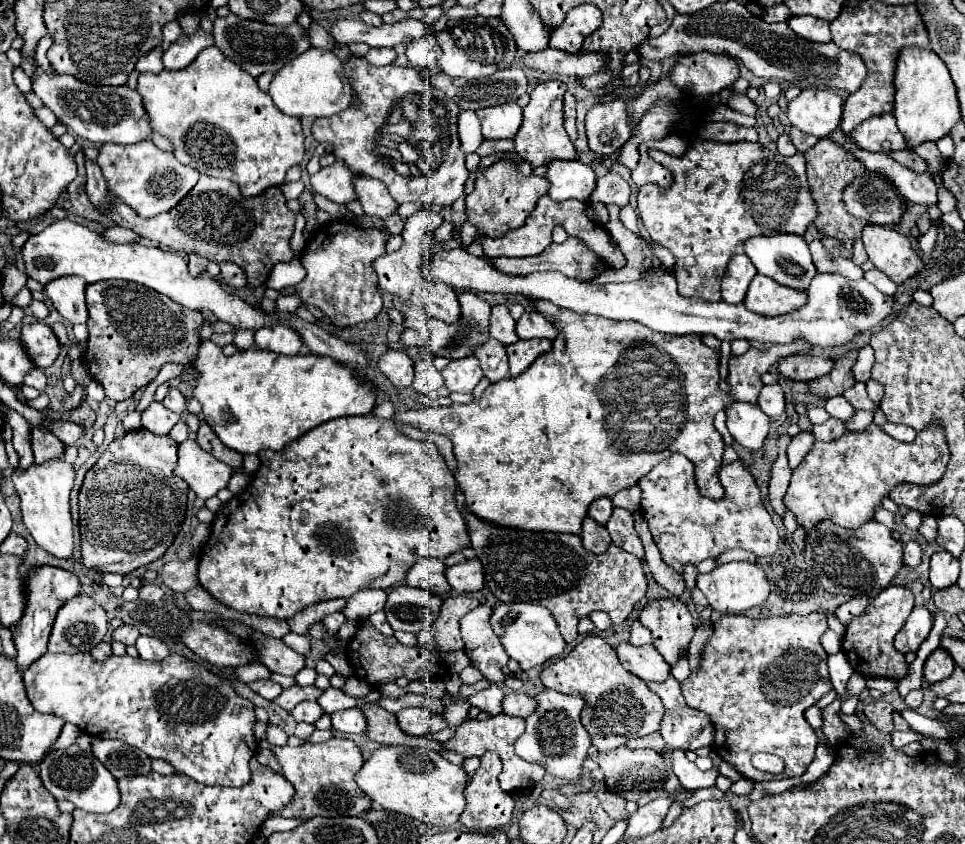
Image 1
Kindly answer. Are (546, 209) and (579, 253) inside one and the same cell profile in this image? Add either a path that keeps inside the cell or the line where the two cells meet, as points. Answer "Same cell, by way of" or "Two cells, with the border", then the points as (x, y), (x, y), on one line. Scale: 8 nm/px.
Two cells, with the border (569, 237), (580, 238), (580, 241), (585, 242), (585, 244), (587, 244), (587, 246), (591, 248), (592, 253), (595, 253), (596, 257), (599, 258)

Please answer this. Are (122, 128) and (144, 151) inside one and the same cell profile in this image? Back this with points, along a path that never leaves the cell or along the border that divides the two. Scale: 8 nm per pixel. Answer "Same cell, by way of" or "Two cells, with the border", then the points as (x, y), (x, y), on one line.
Two cells, with the border (100, 147), (103, 144), (108, 143), (120, 145), (133, 145), (139, 142), (151, 141)

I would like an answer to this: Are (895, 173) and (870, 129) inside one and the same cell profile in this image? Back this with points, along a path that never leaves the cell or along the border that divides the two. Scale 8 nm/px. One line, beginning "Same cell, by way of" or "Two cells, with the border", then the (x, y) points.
Two cells, with the border (849, 135), (851, 137), (851, 140), (855, 142), (855, 144), (859, 146), (860, 149), (868, 150), (872, 153), (889, 154)

